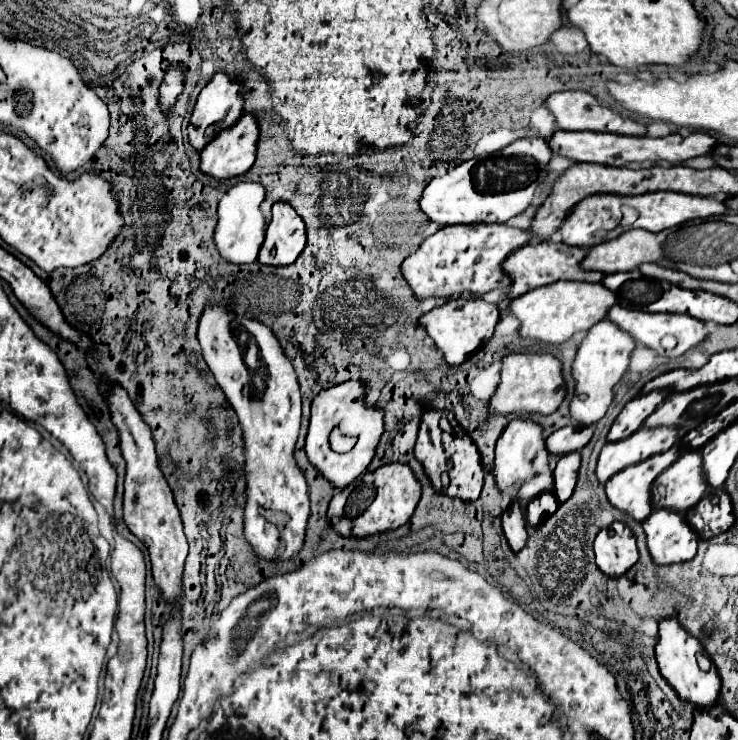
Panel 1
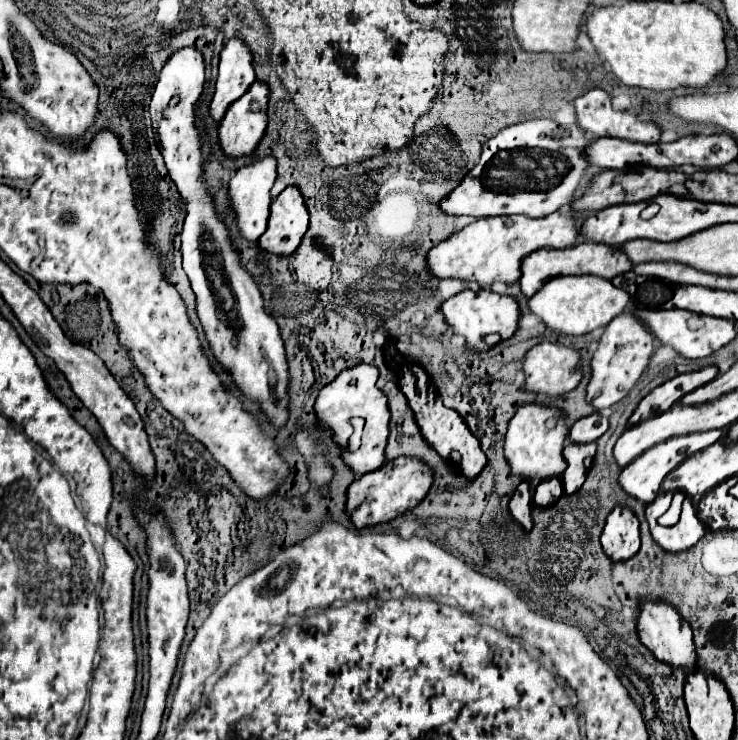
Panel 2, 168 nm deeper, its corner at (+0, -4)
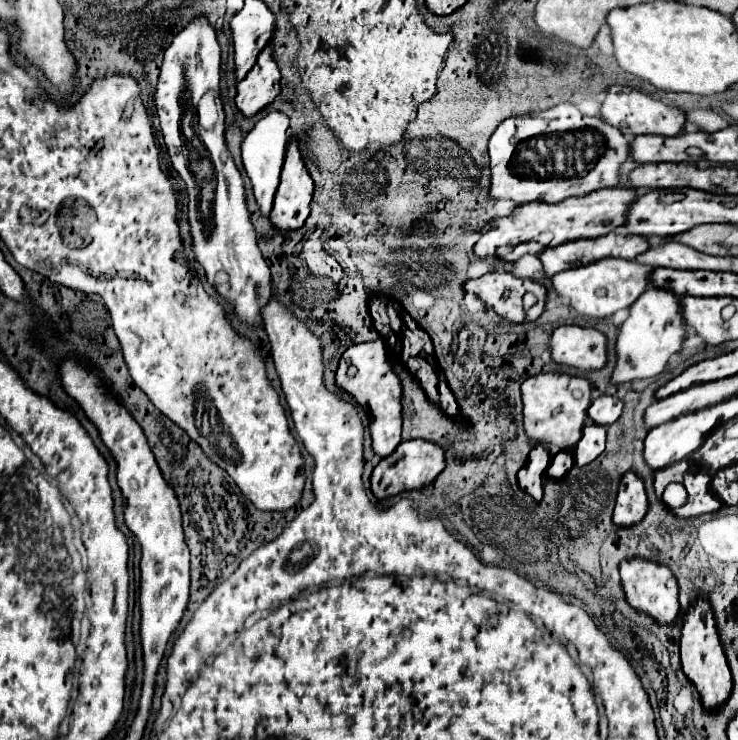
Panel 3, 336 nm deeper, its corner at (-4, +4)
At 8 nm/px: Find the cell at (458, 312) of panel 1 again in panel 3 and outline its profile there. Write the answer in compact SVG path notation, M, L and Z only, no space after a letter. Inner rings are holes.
M507 271L487 273L479 279L469 279L463 289L467 293L477 295L487 309L493 309L501 321L507 323L523 323L523 321L535 321L543 313L545 305L545 289L529 279L517 279ZM523 293L533 293L537 297L537 303L523 313Z

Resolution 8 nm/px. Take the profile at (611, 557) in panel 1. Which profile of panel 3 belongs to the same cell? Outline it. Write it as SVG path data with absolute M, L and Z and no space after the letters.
M627 471L619 485L613 523L617 527L637 525L645 517L645 513L647 513L647 495L643 481L633 471Z

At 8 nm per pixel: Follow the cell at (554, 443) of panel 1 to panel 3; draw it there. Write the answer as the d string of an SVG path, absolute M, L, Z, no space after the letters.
M597 397L587 411L587 421L597 423L597 425L611 425L619 419L621 409L623 409L621 399L617 399L617 397Z

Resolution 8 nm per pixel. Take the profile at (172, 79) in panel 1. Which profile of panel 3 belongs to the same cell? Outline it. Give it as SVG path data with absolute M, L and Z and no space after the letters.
M197 17L173 39L165 51L155 107L161 121L167 153L175 171L185 181L189 193L193 259L205 269L207 281L221 297L231 303L233 313L243 323L263 327L261 309L271 297L271 273L265 259L261 257L255 229L249 221L241 173L237 171L223 139L225 117L219 117L213 129L205 129L199 123L199 99L209 89L213 89L219 97L219 65L221 49L215 37L215 29L203 17Z

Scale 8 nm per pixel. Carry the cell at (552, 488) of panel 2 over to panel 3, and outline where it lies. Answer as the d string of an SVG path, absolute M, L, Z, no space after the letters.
M569 451L557 453L557 455L553 457L553 461L551 461L549 469L547 469L547 477L551 477L551 479L565 477L565 475L571 471L571 467L573 467L573 465L575 465L575 463L573 463L573 455L571 455Z

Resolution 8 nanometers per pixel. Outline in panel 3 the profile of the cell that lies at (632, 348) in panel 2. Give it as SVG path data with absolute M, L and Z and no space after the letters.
M647 289L629 307L629 317L619 327L619 335L615 343L617 363L611 373L611 385L623 385L645 377L655 377L665 369L667 359L681 349L685 327L679 315L679 299L681 297L677 297L671 291Z

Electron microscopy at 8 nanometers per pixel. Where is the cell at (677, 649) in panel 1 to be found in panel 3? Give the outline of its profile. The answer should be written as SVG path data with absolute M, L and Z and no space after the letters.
M627 559L621 563L619 569L621 569L621 583L627 595L627 603L633 609L649 615L659 625L675 625L681 619L683 609L679 603L679 585L673 573L669 571L669 567L643 559Z

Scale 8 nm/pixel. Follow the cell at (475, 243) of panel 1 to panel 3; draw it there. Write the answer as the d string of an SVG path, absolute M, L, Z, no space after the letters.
M611 187L599 189L595 193L565 199L561 203L527 203L513 209L511 215L493 219L479 229L479 241L473 245L473 253L477 257L493 257L499 245L513 245L513 251L507 255L509 263L515 263L523 255L539 255L545 247L557 247L561 243L569 243L581 237L599 237L611 233L615 227L625 223L625 213L631 201L637 197L635 189L627 187Z

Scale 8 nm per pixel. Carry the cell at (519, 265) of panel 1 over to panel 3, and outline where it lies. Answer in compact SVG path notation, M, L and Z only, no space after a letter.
M609 233L595 239L577 239L571 243L563 243L559 247L547 247L539 255L539 259L543 263L545 277L553 277L559 271L589 265L605 257L619 257L631 261L647 249L649 241L643 235Z

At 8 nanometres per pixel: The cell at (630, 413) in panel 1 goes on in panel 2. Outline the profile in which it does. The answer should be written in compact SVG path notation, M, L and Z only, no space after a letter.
M705 367L699 371L691 371L685 375L677 375L673 379L669 379L667 383L659 385L657 389L653 389L635 409L635 413L629 419L629 425L639 423L643 419L649 419L653 415L659 415L663 411L667 411L671 405L675 405L683 395L695 391L697 387L713 381L719 375L717 367Z

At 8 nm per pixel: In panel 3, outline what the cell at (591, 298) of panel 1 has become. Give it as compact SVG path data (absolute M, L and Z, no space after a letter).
M601 259L591 265L581 265L579 269L567 269L563 273L557 273L551 277L551 289L557 291L561 299L565 299L579 315L603 319L613 315L619 309L631 307L633 301L647 289L649 285L649 273L653 267L639 265L635 261L623 261L623 259Z

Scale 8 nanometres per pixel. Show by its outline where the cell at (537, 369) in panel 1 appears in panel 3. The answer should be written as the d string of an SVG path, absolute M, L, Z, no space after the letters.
M579 325L557 327L551 335L551 361L581 371L601 369L607 361L605 335Z

